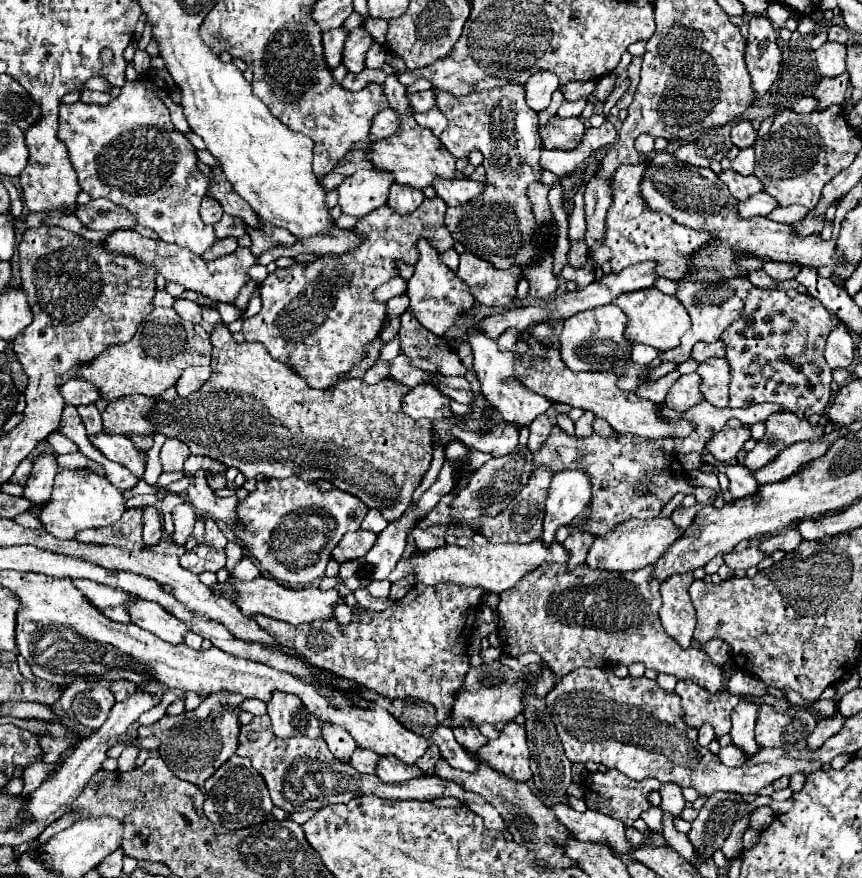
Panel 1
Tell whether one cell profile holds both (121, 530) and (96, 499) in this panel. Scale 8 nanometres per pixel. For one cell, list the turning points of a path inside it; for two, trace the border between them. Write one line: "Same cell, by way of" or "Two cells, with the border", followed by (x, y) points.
Two cells, with the border (75, 539), (79, 532), (84, 532), (86, 529), (104, 528), (108, 525), (113, 525), (116, 521), (120, 520), (120, 517), (127, 510)

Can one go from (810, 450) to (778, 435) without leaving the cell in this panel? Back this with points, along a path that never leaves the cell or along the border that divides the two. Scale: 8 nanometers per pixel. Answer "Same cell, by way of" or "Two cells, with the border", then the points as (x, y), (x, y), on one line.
Two cells, with the border (752, 472), (759, 472), (760, 469), (771, 464), (790, 445), (812, 440)

